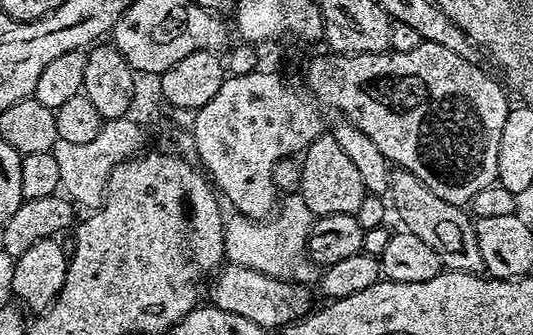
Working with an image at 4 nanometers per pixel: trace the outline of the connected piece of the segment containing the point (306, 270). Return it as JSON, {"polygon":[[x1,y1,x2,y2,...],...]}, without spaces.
{"polygon":[[302,194,282,196,277,210,260,221,238,213,226,216,223,224,223,253,227,263,245,265,245,269,257,269,269,277,277,277,294,283,318,284,321,274,319,264,307,256,307,238,313,222,309,205]]}

